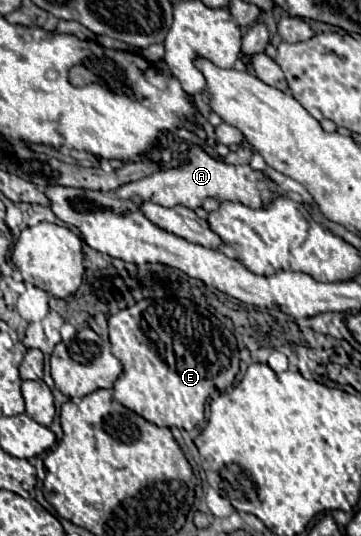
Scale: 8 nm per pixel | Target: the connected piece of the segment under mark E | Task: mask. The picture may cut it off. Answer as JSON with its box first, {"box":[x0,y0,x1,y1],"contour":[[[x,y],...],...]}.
{"box":[109,294,239,430],"contour":[[[169,294],[161,300],[141,300],[109,320],[113,356],[123,364],[123,374],[115,382],[115,398],[155,426],[193,430],[203,420],[205,402],[211,392],[231,386],[239,372],[239,348],[231,330],[227,330],[207,308],[201,308],[195,302],[185,302],[185,298]]]}

